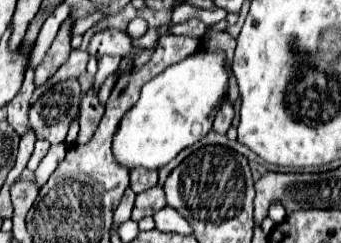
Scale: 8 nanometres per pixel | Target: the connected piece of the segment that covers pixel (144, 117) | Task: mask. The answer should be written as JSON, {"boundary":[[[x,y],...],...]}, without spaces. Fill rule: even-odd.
{"boundary":[[[203,51],[167,67],[159,77],[143,85],[139,101],[121,119],[113,139],[117,163],[127,169],[161,169],[183,149],[201,141],[213,127],[211,119],[227,95],[227,83],[229,69],[223,51]]]}

